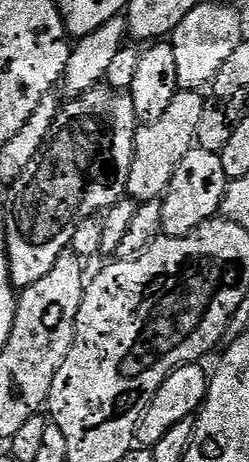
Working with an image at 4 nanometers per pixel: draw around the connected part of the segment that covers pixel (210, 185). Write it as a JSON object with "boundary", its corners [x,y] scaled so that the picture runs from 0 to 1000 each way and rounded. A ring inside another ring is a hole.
{"boundary":[[[775,316],[715,351],[715,368],[699,368],[699,385],[683,385],[683,403],[651,426],[647,504],[663,511],[759,511],[811,481],[855,474],[900,448],[900,422],[920,403],[908,368],[892,368],[892,342],[880,329],[811,325]]]}

